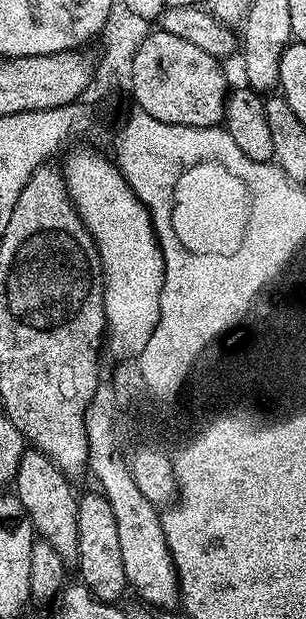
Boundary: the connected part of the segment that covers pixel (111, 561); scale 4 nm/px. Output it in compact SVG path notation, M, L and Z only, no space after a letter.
M100 492L81 494L77 503L77 552L81 562L80 581L101 602L118 601L117 597L127 590L125 573L123 572L123 551L119 549L119 532L115 529L115 512L111 512L111 504Z

